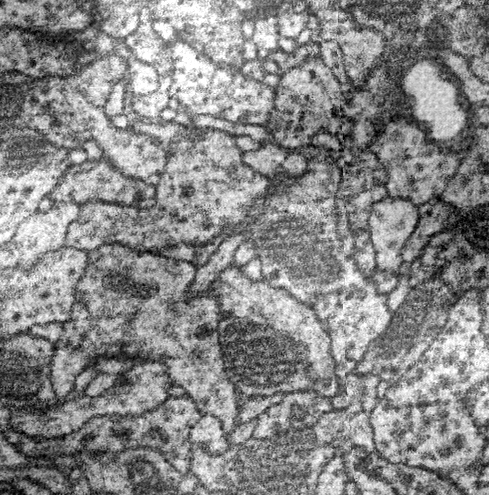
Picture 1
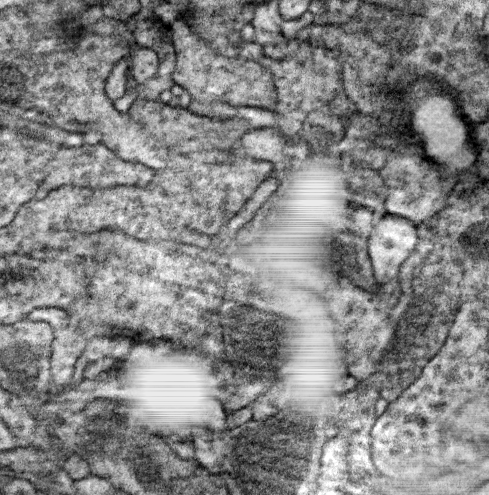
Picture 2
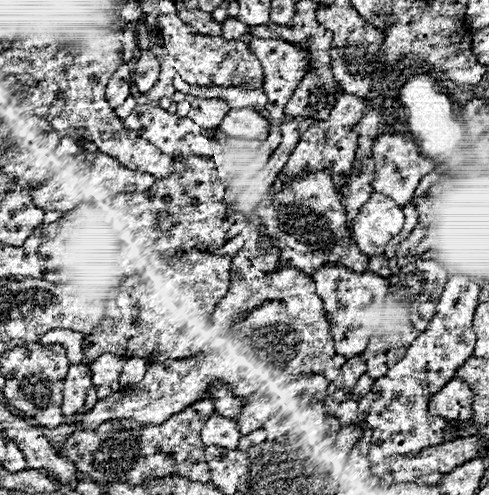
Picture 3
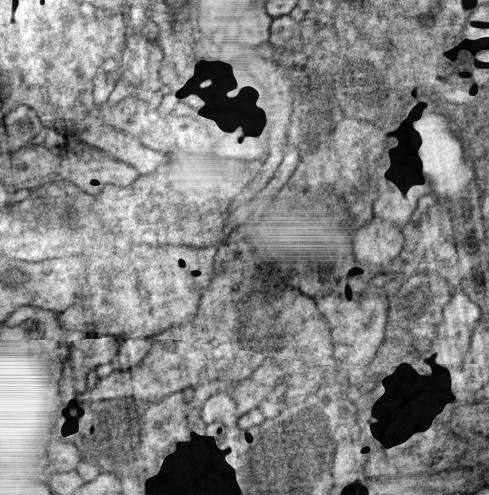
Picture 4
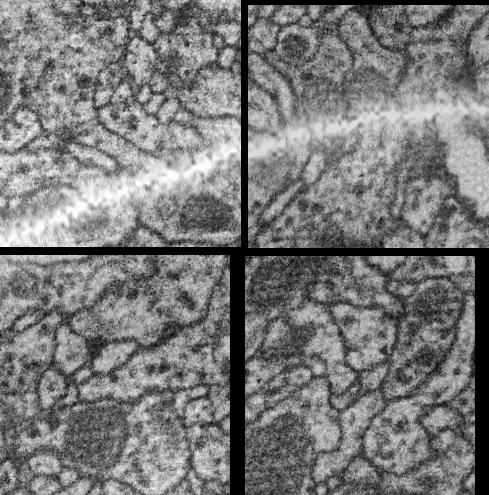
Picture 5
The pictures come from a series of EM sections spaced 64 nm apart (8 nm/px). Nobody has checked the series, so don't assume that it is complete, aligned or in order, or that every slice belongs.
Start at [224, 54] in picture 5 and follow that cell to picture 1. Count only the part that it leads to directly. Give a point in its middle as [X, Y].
[252, 69]

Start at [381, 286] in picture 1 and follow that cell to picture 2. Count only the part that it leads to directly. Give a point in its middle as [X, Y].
[390, 294]

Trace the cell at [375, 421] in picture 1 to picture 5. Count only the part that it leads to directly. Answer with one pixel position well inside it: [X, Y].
[395, 442]

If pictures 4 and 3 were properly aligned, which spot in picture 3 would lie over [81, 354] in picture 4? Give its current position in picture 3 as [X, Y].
[81, 375]

